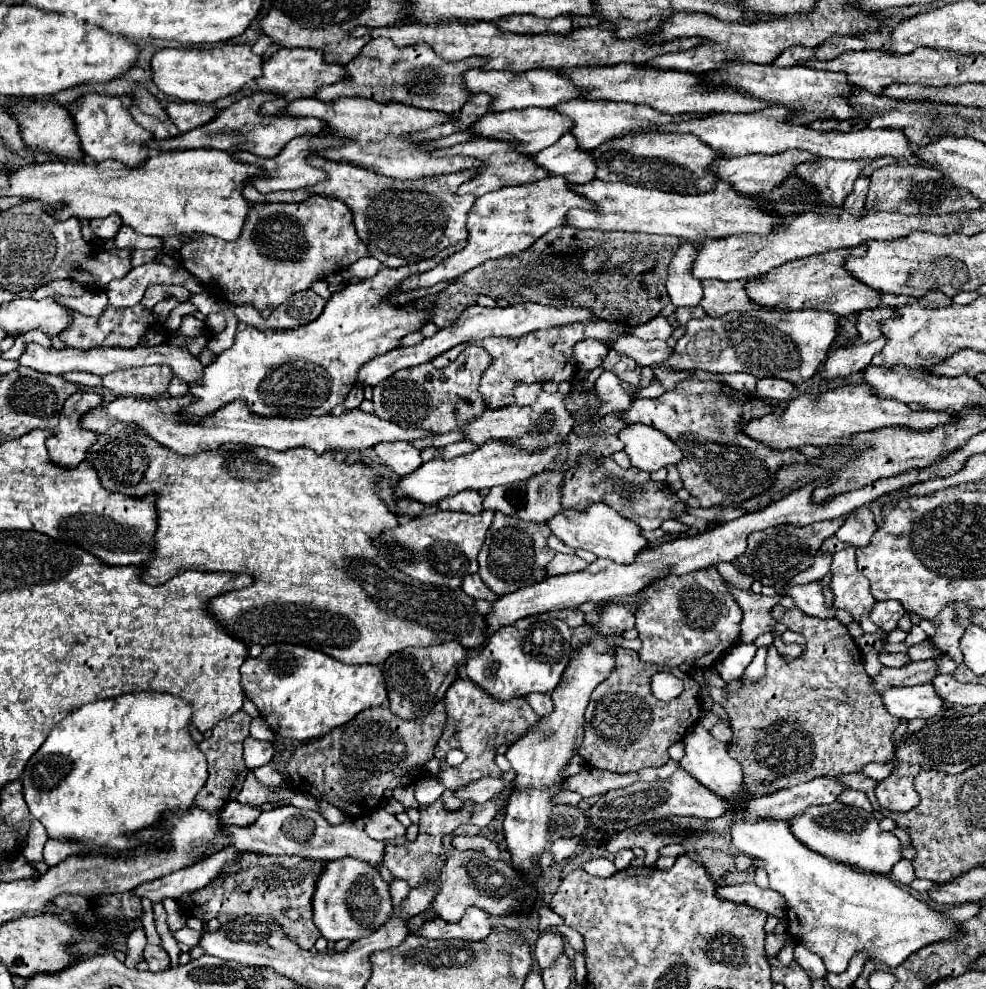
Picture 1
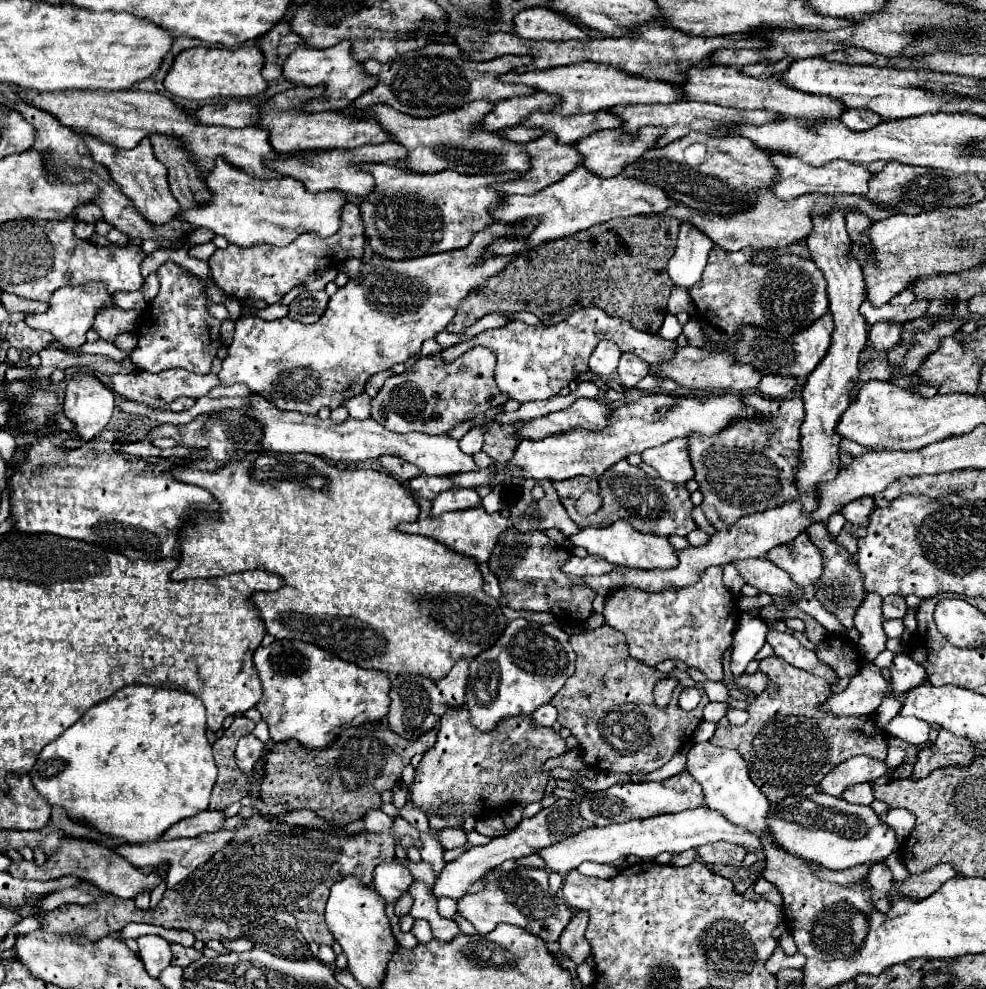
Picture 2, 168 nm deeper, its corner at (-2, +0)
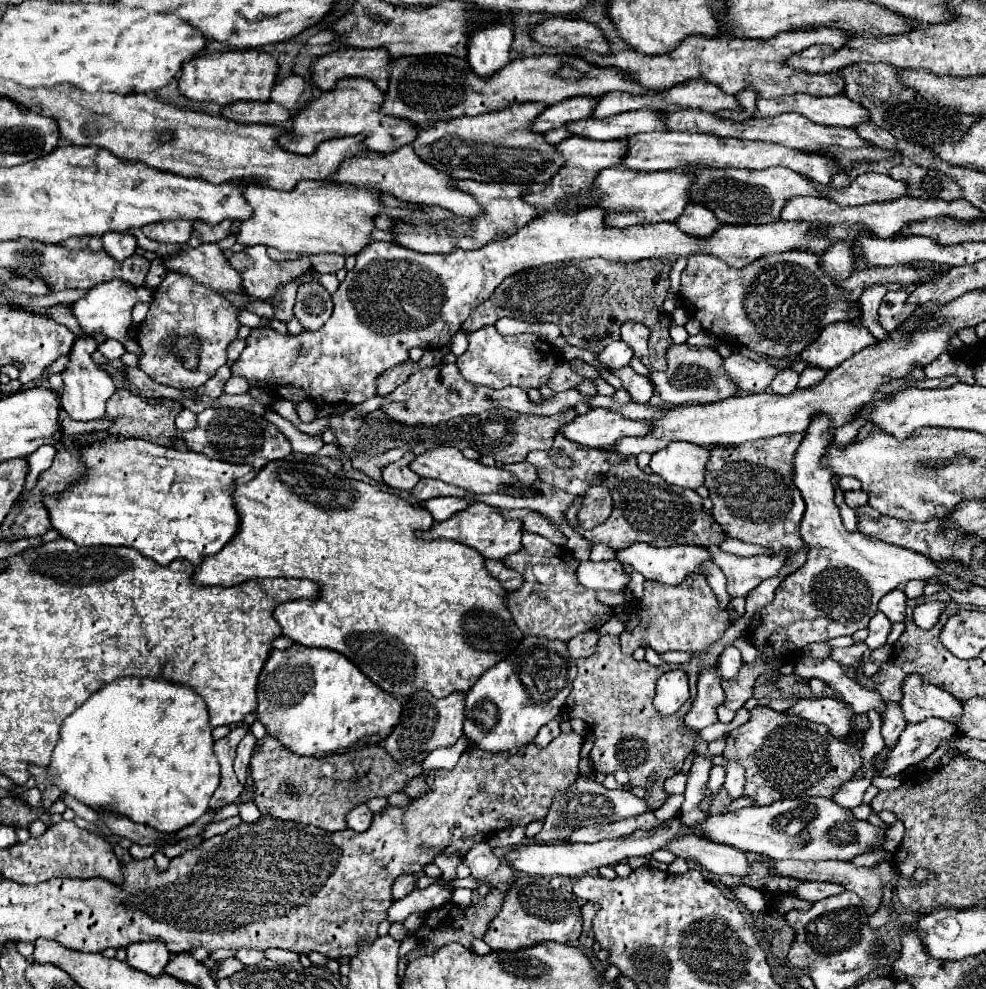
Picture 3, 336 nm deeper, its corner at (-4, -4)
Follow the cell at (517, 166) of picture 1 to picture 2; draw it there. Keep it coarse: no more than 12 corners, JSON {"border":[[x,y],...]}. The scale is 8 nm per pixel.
{"border":[[549,133],[525,143],[531,167],[499,193],[533,195],[581,165]]}

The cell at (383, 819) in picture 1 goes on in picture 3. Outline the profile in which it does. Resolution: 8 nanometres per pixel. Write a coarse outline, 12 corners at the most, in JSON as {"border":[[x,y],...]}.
{"border":[[367,805],[351,809],[347,827],[367,831],[373,813]]}

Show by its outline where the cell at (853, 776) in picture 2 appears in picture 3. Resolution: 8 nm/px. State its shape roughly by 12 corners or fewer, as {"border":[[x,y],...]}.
{"border":[[909,723],[879,775],[899,775],[927,759],[957,727]]}

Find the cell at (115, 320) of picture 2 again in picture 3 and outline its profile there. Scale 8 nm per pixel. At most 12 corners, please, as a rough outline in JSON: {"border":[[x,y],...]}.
{"border":[[77,339],[65,365],[61,407],[101,419],[115,383],[93,363],[97,341]]}

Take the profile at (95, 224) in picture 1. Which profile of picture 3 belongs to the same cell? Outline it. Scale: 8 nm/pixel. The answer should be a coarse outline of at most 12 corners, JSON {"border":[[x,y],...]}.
{"border":[[105,233],[103,249],[123,261],[137,249],[129,233]]}

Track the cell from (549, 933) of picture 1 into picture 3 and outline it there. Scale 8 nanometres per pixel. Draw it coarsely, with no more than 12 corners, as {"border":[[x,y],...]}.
{"border":[[519,877],[485,943],[519,951],[581,935],[569,887]]}

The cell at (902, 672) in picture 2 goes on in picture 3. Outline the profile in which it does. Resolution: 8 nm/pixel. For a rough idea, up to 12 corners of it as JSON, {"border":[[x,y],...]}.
{"border":[[921,677],[903,685],[907,723],[959,721],[963,705]]}

